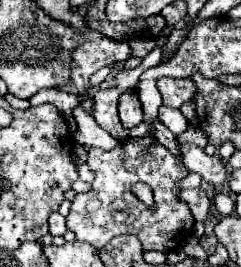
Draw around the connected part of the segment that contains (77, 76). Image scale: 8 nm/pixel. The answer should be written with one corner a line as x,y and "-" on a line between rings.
102,39
92,43
82,43
72,53
74,65
72,65
72,83
80,95
80,105
92,115
92,97
88,97
90,89
90,77
110,63
124,63
132,57
132,49
126,41
114,41
114,39

